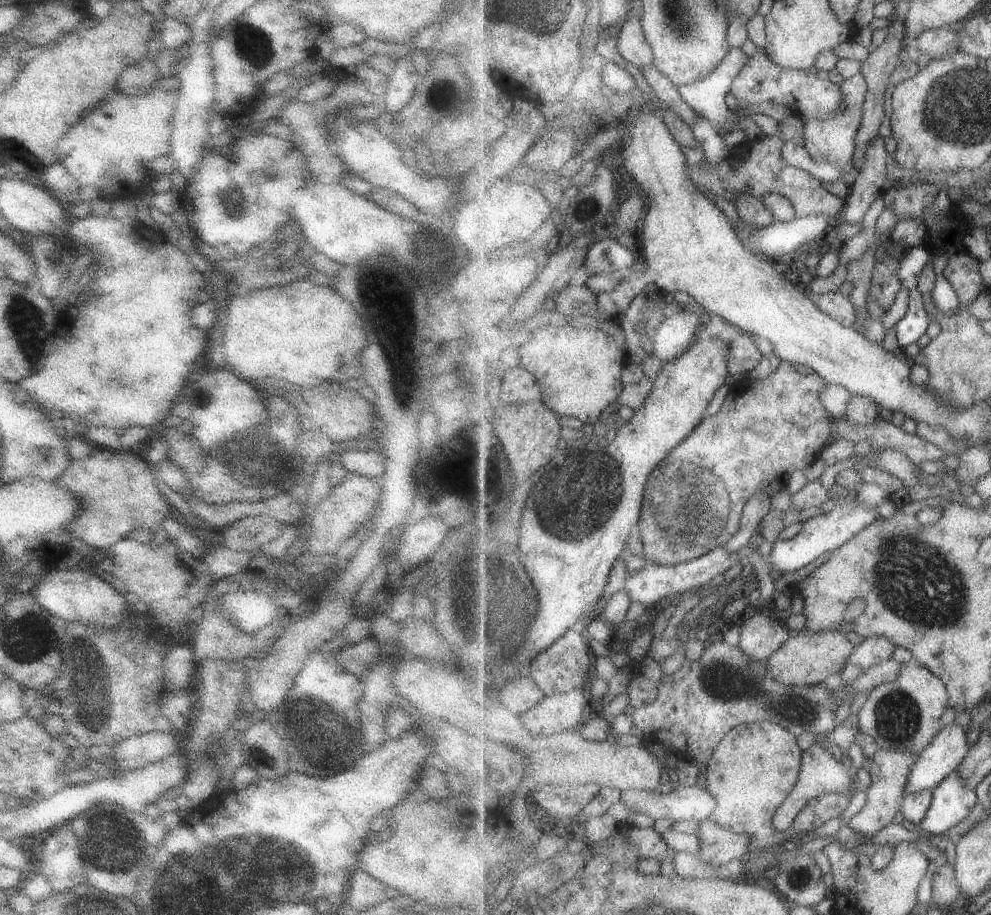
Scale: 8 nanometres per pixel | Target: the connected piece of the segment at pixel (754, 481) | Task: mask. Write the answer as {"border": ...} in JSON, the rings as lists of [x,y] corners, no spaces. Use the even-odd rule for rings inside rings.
{"border":[[[782,361],[766,378],[751,380],[751,384],[740,386],[739,390],[730,384],[727,398],[717,413],[706,416],[698,428],[676,446],[650,476],[639,522],[641,556],[656,565],[681,565],[725,546],[741,528],[742,514],[751,494],[765,493],[773,496],[781,492],[795,472],[812,465],[816,459],[821,458],[826,447],[838,440],[845,439],[854,443],[867,440],[873,451],[903,451],[918,467],[923,462],[941,462],[945,458],[945,452],[939,446],[915,433],[904,432],[885,418],[877,417],[866,425],[856,425],[846,416],[835,420],[820,397],[827,384],[815,371],[801,374],[793,368],[793,363],[787,361]]]}

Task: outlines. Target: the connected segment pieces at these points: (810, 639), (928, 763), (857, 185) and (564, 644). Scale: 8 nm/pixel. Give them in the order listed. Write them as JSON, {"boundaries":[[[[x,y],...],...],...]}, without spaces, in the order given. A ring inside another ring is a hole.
{"boundaries":[[[[827,629],[808,633],[803,630],[793,633],[791,638],[768,658],[766,665],[770,675],[779,682],[793,686],[818,685],[825,682],[831,674],[841,673],[841,670],[849,663],[851,653],[856,646],[843,631]]],[[[956,721],[945,725],[913,765],[904,796],[933,789],[958,770],[971,747],[967,730]]],[[[879,135],[870,144],[865,166],[859,171],[852,187],[848,189],[846,206],[840,215],[842,222],[861,223],[869,207],[877,200],[877,196],[884,195],[888,182],[887,163],[889,155],[885,150],[885,140]]],[[[569,630],[559,642],[549,646],[547,652],[539,654],[539,658],[533,664],[531,680],[545,692],[546,695],[555,695],[569,692],[570,690],[588,685],[592,677],[594,655],[589,647],[589,640],[585,639],[583,633]]]]}

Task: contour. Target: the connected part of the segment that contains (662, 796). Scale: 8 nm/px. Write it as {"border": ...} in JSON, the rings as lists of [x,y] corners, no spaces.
{"border":[[[698,784],[677,785],[670,793],[631,788],[621,792],[621,801],[635,813],[652,816],[655,820],[687,818],[699,823],[709,819],[717,806],[716,798]]]}

